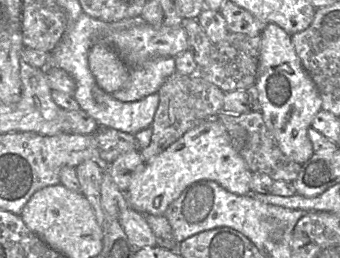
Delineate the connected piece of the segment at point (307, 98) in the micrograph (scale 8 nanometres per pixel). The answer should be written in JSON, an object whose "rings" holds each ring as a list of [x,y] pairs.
{"rings":[[[269,23],[260,37],[261,53],[256,85],[261,114],[281,151],[303,165],[315,153],[308,130],[312,128],[317,113],[322,110],[321,96],[295,51],[291,35],[277,24]]]}

